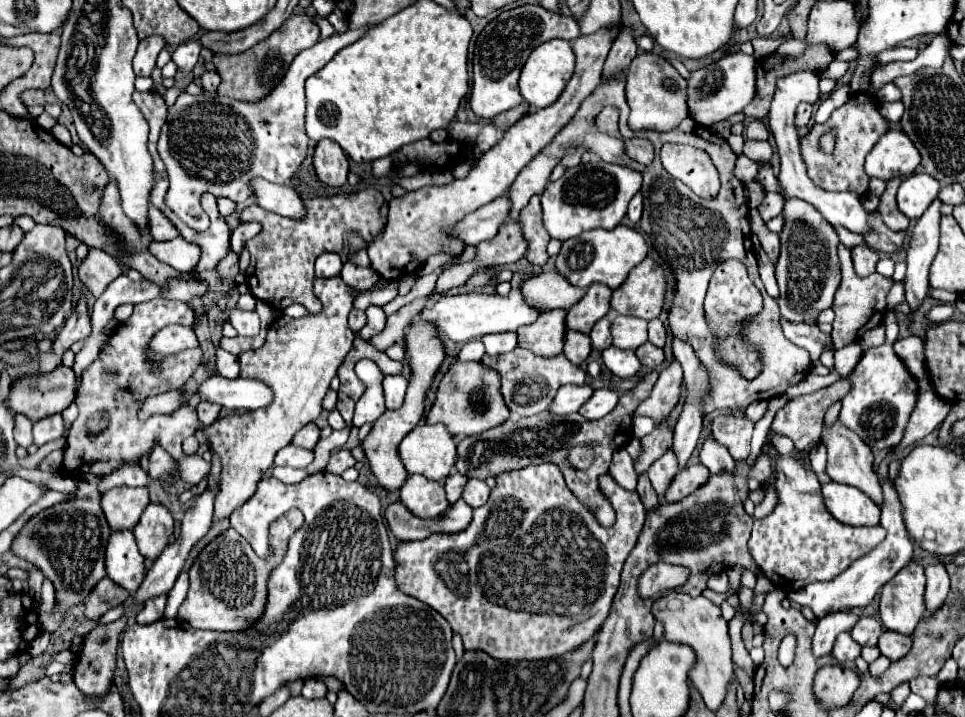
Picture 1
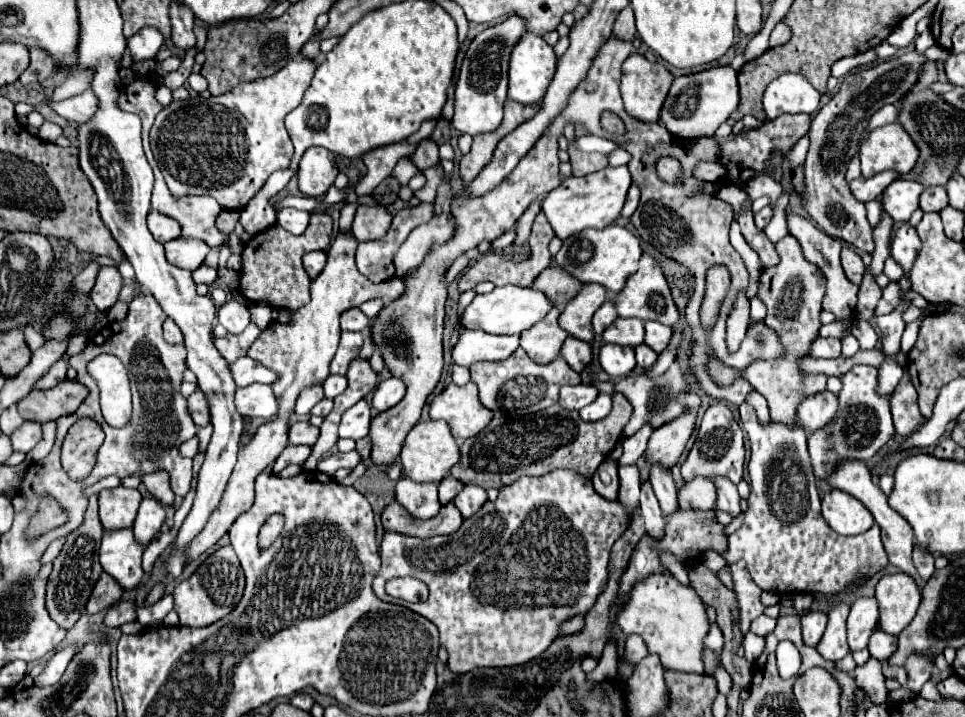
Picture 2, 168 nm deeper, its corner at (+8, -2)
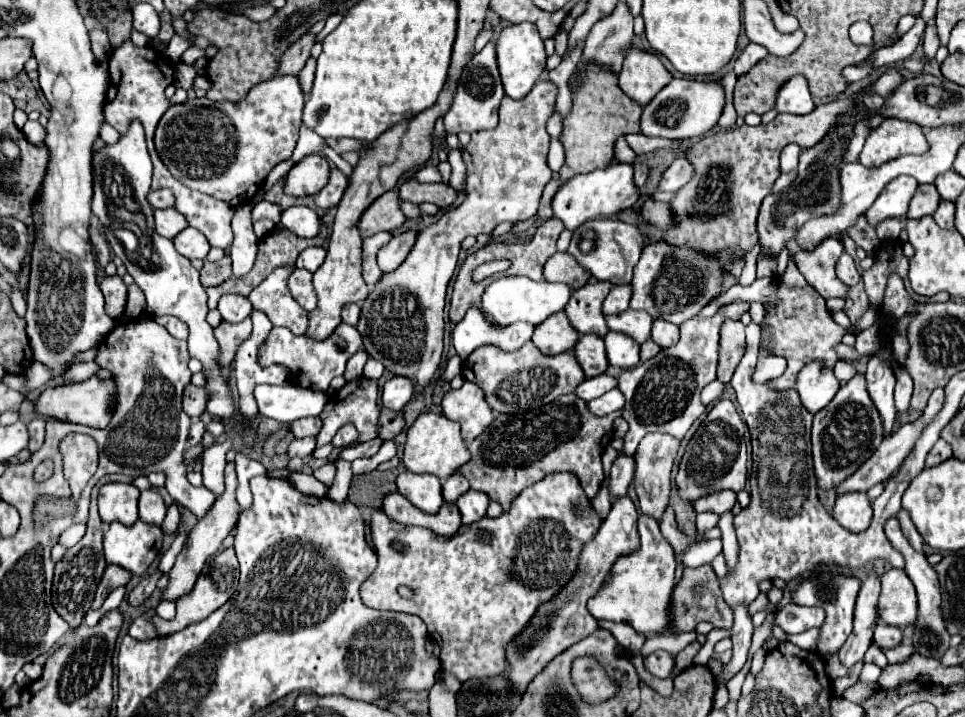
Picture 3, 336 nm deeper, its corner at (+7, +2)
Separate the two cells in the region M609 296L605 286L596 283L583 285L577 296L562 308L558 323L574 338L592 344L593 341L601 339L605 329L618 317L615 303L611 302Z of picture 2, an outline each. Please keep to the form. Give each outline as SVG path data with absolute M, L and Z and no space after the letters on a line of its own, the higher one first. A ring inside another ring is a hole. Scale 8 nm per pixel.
M596 283L583 285L577 296L562 308L558 323L574 338L592 344L597 340L592 326L593 315L609 296L605 286Z
M607 299L605 303L595 311L592 318L592 326L595 337L601 339L605 329L618 317L615 303L611 299Z

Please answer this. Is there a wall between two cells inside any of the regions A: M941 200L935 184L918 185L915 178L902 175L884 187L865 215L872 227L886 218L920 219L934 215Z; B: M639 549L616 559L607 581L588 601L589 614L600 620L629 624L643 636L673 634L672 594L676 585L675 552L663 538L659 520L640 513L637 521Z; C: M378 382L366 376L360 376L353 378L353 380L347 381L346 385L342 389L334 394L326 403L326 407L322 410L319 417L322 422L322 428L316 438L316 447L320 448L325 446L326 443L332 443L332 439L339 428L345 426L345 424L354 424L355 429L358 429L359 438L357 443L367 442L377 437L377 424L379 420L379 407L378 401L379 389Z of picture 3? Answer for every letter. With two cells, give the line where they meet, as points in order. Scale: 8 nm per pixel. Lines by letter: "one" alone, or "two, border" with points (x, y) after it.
A: two, border (919, 185), (910, 199), (905, 213), (906, 216)
B: one
C: one

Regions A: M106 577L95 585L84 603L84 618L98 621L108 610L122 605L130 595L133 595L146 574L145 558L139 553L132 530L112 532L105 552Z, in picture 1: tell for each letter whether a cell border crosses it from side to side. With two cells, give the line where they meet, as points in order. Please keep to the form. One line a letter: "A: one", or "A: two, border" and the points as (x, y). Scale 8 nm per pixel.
A: two, border (106, 577), (123, 587), (130, 594)

